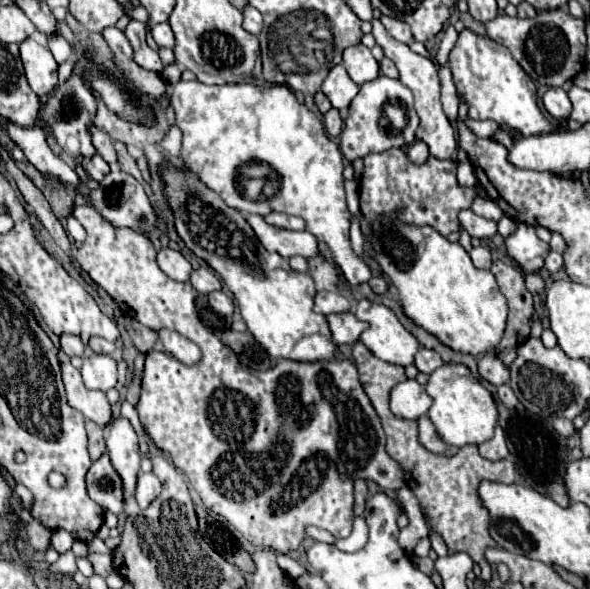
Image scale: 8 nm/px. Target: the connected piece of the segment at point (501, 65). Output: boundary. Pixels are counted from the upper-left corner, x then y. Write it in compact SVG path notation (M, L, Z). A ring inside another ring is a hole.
M465 27L459 33L457 45L449 53L447 67L453 71L457 93L463 95L463 99L469 103L471 119L493 119L499 125L517 129L523 137L541 135L555 127L543 117L535 103L537 89L531 77L521 69L521 65L503 45L489 41L489 37L481 37Z

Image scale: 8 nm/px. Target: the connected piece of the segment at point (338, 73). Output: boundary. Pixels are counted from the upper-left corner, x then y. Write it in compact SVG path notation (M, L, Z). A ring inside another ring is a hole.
M335 65L329 71L327 79L323 81L321 91L327 95L331 105L341 111L341 109L347 109L349 103L353 101L353 97L359 93L359 85L355 85L351 81L351 77L347 75L343 65Z

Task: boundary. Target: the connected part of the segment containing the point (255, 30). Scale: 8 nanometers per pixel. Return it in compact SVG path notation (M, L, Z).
M247 5L247 7L243 9L243 29L249 31L249 33L253 33L253 35L259 35L261 27L263 27L263 17L261 17L261 13L259 13L255 7Z

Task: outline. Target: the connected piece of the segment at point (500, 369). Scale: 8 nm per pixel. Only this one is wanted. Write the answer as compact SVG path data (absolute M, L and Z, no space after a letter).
M487 353L479 361L479 375L487 379L491 385L499 387L499 385L509 383L509 365L503 363L495 353Z

